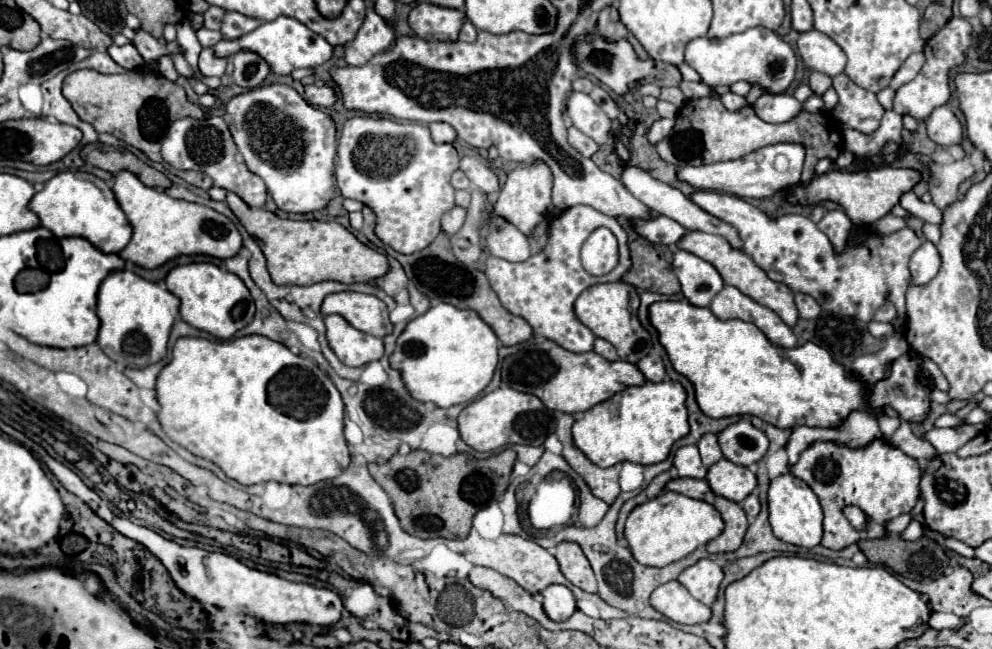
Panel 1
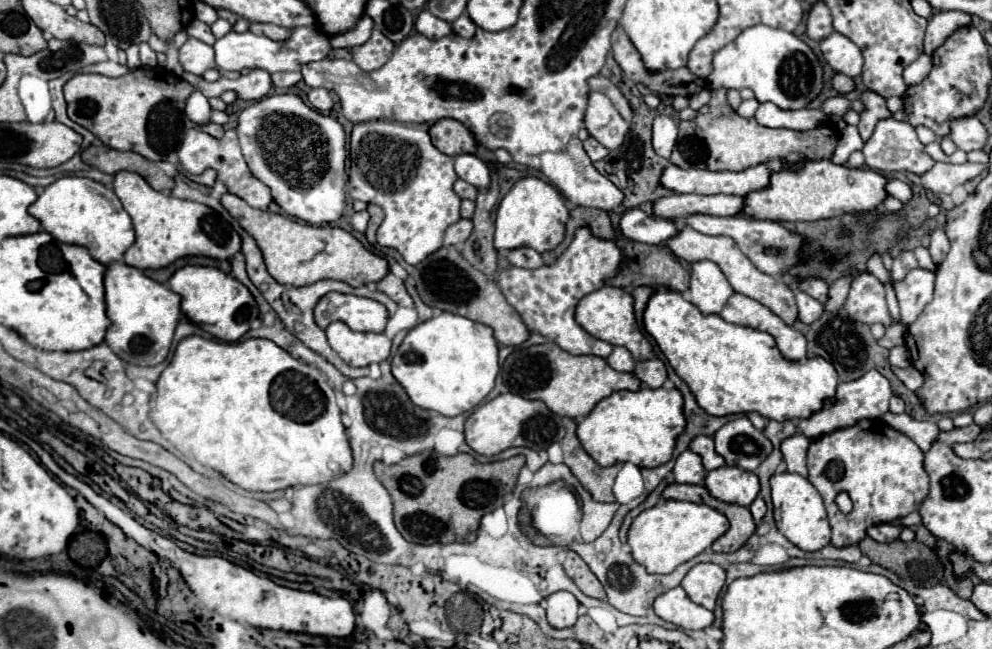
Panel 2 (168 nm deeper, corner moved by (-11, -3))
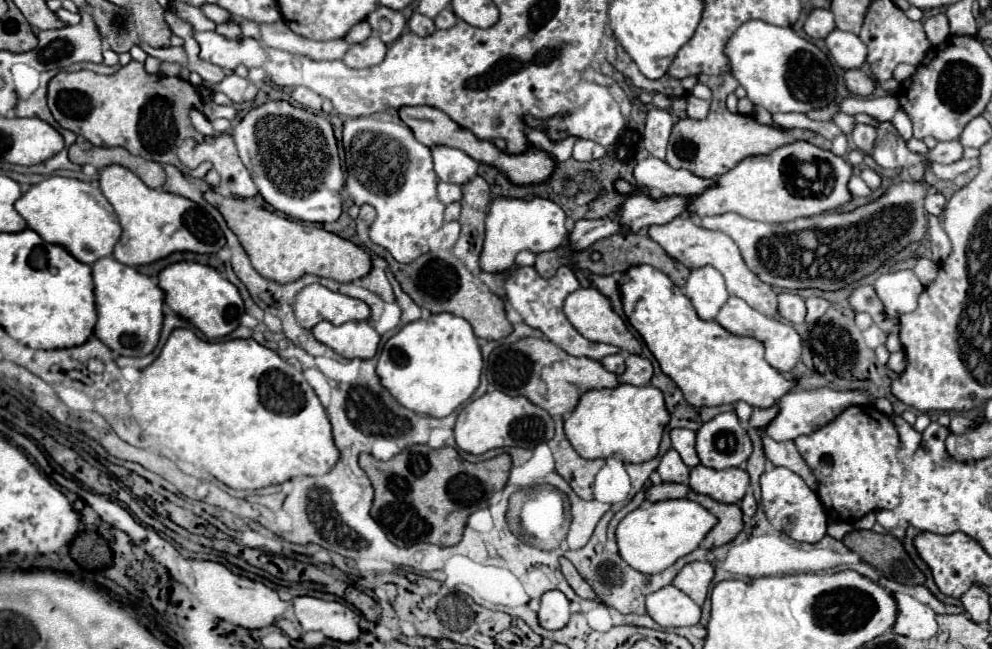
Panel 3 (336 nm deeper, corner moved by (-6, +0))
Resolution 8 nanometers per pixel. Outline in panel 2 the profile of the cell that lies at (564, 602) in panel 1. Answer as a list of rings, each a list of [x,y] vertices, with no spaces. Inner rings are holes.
[[[555,592],[547,598],[547,620],[553,628],[569,628],[577,622],[579,602],[571,592]]]

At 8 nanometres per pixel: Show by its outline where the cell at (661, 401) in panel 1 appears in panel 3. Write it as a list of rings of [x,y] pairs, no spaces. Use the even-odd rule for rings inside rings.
[[[620,383],[614,389],[586,391],[564,421],[564,433],[584,459],[614,457],[622,463],[644,463],[656,457],[662,431],[670,419],[664,395],[654,385],[634,387]]]

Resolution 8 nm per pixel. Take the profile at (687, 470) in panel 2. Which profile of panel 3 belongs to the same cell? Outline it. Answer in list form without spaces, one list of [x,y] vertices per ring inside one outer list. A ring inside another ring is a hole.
[[[670,449],[662,457],[656,471],[664,483],[688,483],[688,477],[690,477],[690,469],[682,463],[680,455],[674,449]]]

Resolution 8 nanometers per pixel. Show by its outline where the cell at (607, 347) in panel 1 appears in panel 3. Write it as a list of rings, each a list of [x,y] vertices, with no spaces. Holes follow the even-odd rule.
[[[608,355],[600,361],[604,365],[604,369],[608,369],[610,373],[616,373],[616,375],[622,375],[624,371],[624,357],[622,355]]]

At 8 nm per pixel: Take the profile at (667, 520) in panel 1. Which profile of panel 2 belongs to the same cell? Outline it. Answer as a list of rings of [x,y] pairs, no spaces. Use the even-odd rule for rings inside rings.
[[[659,500],[653,508],[643,510],[631,524],[627,542],[633,550],[635,562],[645,566],[651,574],[671,574],[679,564],[707,550],[719,536],[727,532],[727,518],[719,510],[679,500]]]

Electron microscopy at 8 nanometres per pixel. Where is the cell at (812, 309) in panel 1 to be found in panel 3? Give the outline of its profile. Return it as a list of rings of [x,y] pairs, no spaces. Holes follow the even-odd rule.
[[[782,291],[778,295],[778,313],[780,313],[780,317],[788,319],[790,323],[802,323],[804,315],[806,315],[804,299],[792,291]]]

